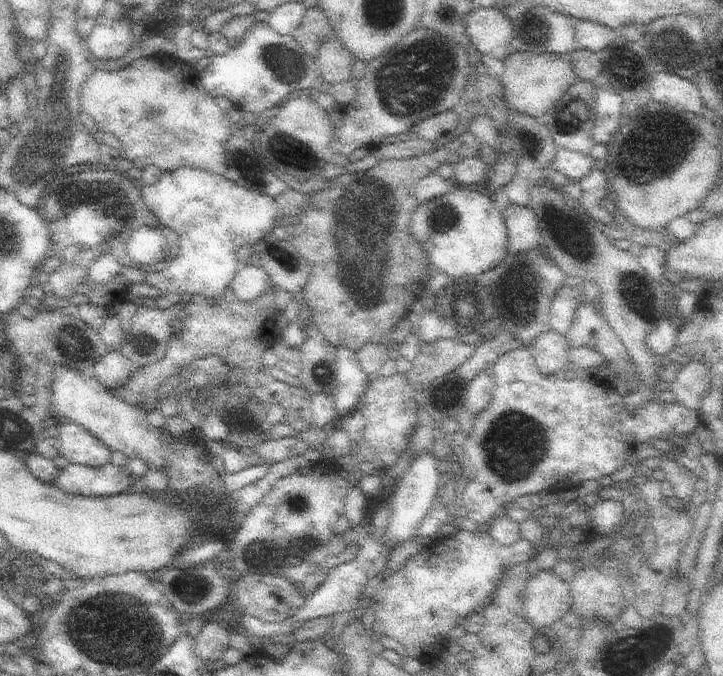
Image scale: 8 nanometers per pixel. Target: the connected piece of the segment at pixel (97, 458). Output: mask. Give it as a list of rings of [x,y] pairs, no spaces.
[[[67,422],[59,428],[59,454],[67,460],[67,464],[79,464],[87,468],[101,468],[111,464],[111,454],[101,440],[85,432],[79,424]]]

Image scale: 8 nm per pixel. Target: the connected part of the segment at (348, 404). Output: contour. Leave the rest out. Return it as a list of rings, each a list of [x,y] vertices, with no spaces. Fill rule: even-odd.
[[[333,346],[335,348],[335,410],[337,418],[345,418],[349,412],[361,408],[361,398],[369,386],[367,376],[363,374],[357,354],[343,346]]]

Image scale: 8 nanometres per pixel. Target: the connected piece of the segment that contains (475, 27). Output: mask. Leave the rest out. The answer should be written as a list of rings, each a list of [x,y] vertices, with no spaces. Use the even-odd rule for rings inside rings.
[[[475,8],[465,16],[465,32],[473,46],[485,54],[503,62],[509,54],[513,54],[513,26],[507,16],[503,16],[497,8]]]

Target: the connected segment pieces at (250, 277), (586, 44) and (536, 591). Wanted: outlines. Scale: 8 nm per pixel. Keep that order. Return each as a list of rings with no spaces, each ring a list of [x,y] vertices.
[[[243,264],[231,282],[231,292],[241,302],[255,302],[263,296],[267,284],[273,284],[261,266]]]
[[[573,20],[573,32],[575,32],[575,40],[579,42],[579,46],[583,46],[583,50],[591,50],[591,52],[601,52],[605,50],[617,36],[617,32],[605,24],[599,22],[587,22],[587,20]]]
[[[541,570],[539,574],[531,576],[525,590],[525,604],[523,616],[539,634],[549,634],[555,622],[559,622],[569,612],[569,584],[559,580],[551,570]]]

